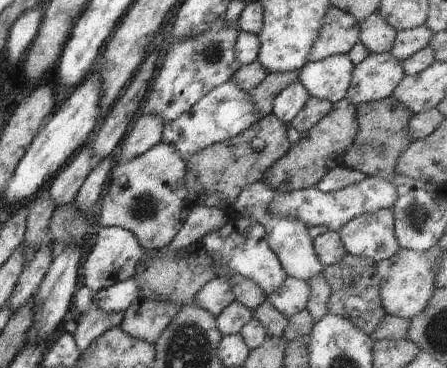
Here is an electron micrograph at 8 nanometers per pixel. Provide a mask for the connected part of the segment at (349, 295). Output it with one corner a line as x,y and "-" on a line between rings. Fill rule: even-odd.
345,254
345,257
330,266
324,266
322,273
331,287
331,299
327,302
327,309
333,315
349,319
365,335
373,336
375,329
388,313
381,305
379,279
376,274
376,261
368,257
357,257

